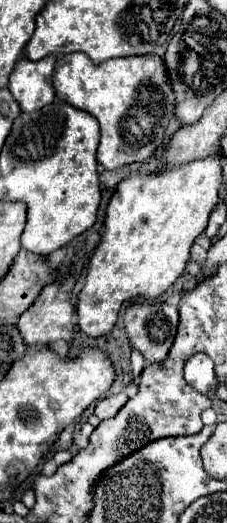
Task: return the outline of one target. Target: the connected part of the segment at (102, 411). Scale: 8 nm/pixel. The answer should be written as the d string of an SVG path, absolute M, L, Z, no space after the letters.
M118 393L118 395L112 395L112 397L100 399L100 401L96 403L96 407L94 407L94 415L96 415L98 419L110 419L110 417L114 417L114 415L124 407L126 401L128 401L126 393Z

